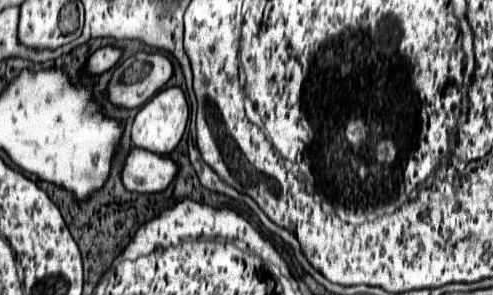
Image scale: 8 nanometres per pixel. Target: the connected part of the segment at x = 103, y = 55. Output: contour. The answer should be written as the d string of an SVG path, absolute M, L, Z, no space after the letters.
M107 45L107 47L103 47L103 49L97 49L97 51L89 57L85 71L87 71L89 75L101 75L103 71L115 67L115 63L121 59L121 55L123 55L123 51L121 51L119 47Z

